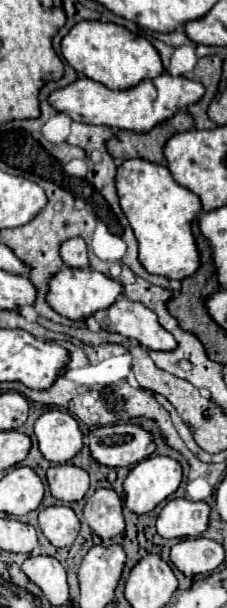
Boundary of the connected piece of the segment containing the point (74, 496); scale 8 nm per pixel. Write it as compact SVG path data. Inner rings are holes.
M64 463L64 465L52 465L46 473L48 487L52 497L58 501L80 501L90 485L90 477L84 469Z

